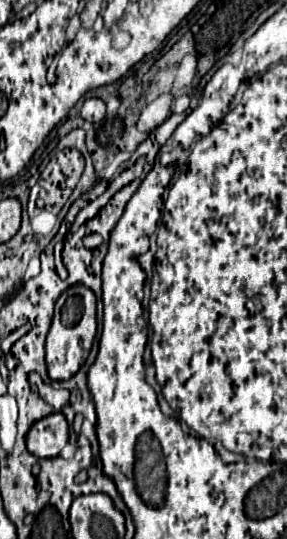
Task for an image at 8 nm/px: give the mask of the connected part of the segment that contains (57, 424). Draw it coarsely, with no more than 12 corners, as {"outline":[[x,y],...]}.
{"outline":[[52,413],[26,437],[36,457],[58,457],[68,443],[68,423]]}

